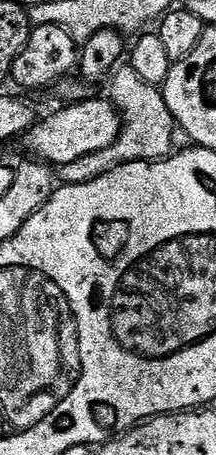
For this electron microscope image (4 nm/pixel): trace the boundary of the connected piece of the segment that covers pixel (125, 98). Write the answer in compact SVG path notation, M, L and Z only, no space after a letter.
M129 78L113 86L110 99L116 105L122 121L116 141L98 154L83 156L78 162L59 165L58 180L61 185L90 182L120 164L139 160L163 160L165 156L172 155L172 135L177 135L178 125L170 114L170 106L166 106L164 93L159 87L141 84L139 80Z

